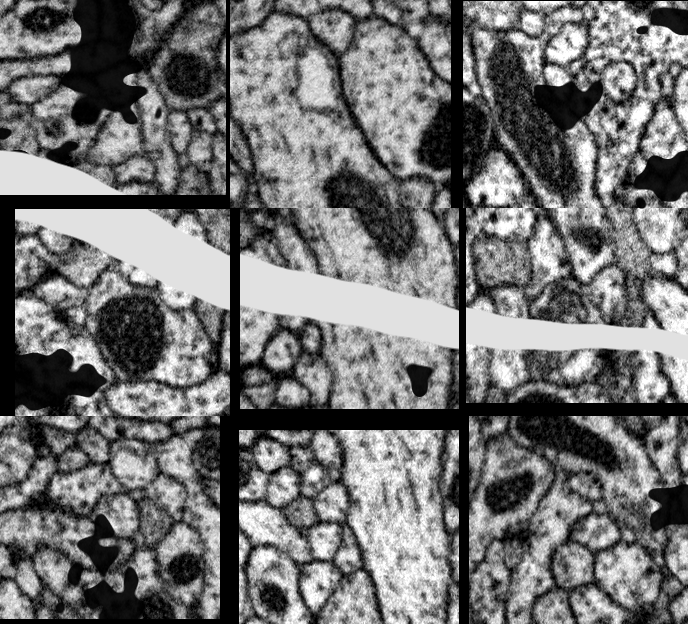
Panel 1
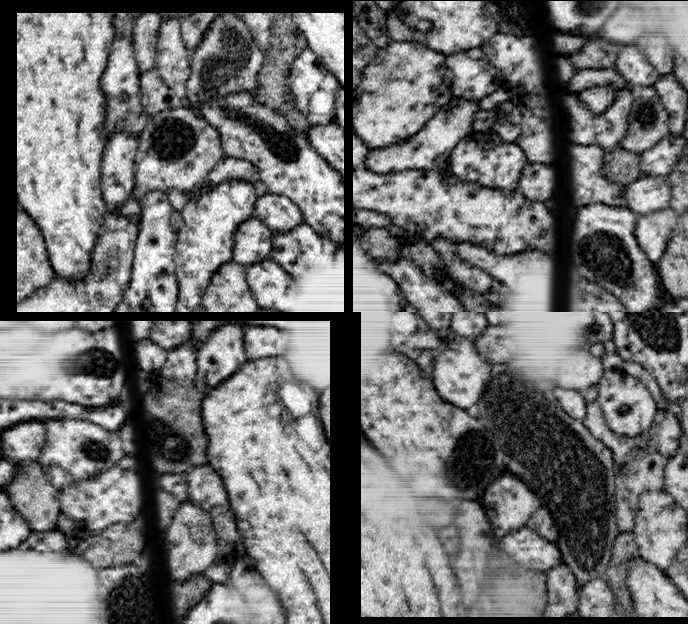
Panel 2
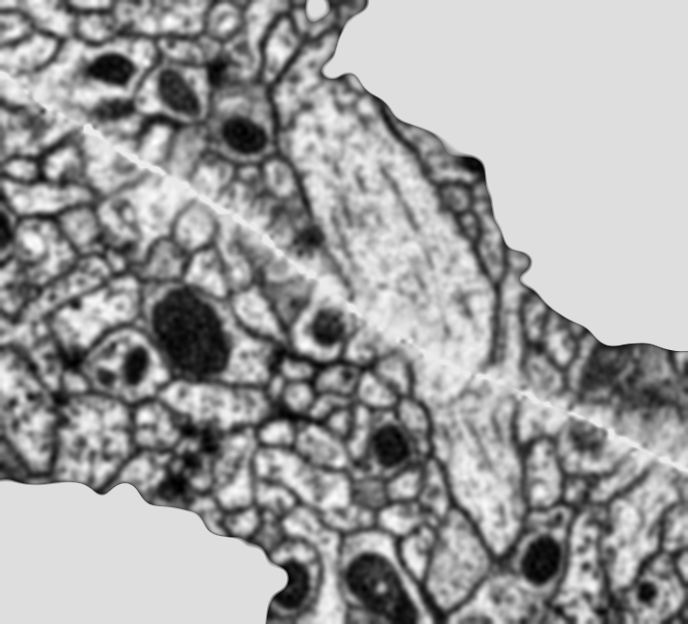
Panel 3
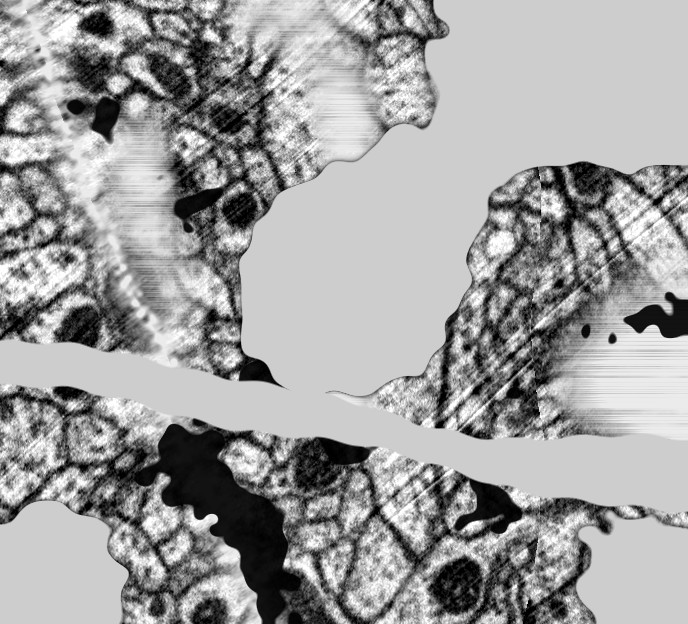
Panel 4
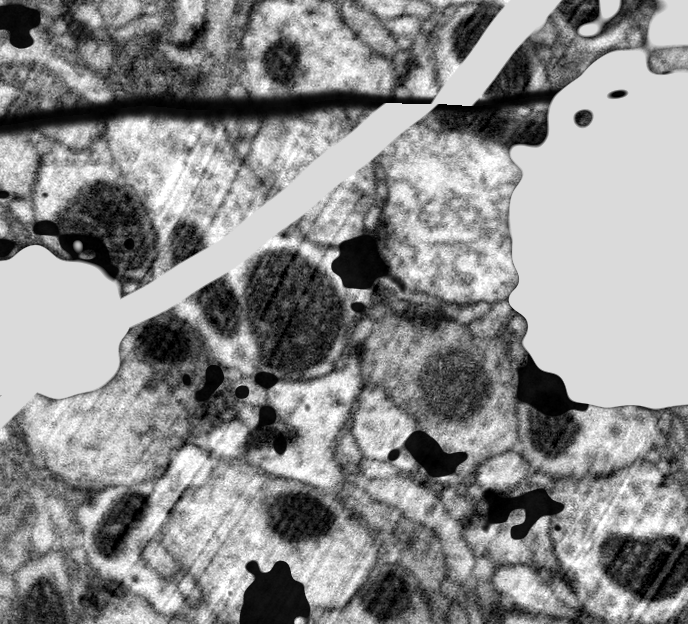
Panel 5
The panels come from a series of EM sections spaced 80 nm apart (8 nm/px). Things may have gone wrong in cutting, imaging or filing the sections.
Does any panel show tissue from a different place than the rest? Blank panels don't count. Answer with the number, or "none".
5

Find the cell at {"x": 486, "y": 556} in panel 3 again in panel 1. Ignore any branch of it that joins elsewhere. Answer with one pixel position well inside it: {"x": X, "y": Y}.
{"x": 352, "y": 621}

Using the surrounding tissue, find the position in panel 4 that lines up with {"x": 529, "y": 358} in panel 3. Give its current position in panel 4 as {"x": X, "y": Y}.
{"x": 483, "y": 353}

